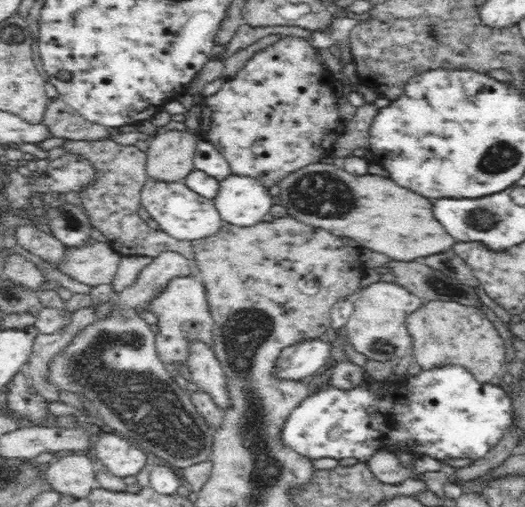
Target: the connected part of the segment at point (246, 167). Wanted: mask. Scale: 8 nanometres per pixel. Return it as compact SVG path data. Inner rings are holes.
M282 36L254 53L246 66L232 79L221 82L221 88L200 104L200 138L208 141L228 161L233 175L262 180L271 187L288 174L319 163L332 154L344 123L339 119L332 76L318 61L316 48L310 39Z

